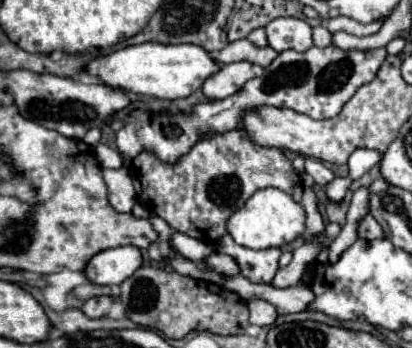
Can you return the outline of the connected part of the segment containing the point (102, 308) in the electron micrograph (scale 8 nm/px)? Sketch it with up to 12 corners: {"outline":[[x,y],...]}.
{"outline":[[94,297],[82,305],[82,313],[98,319],[106,317],[112,299]]}

